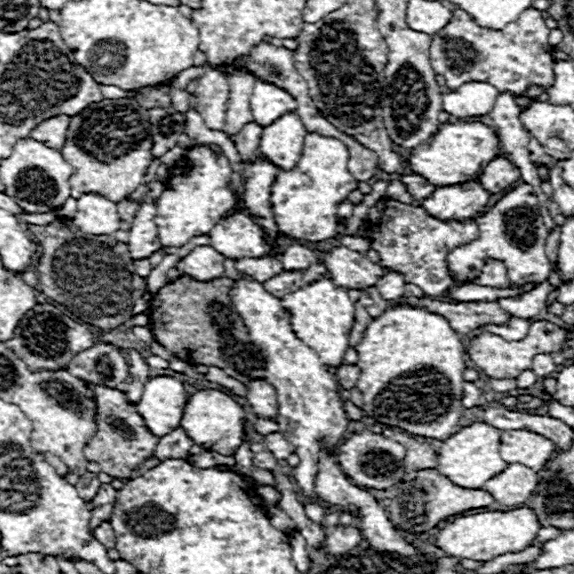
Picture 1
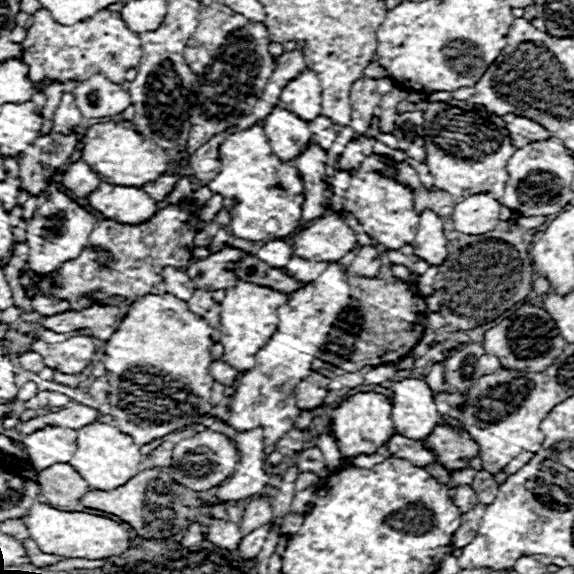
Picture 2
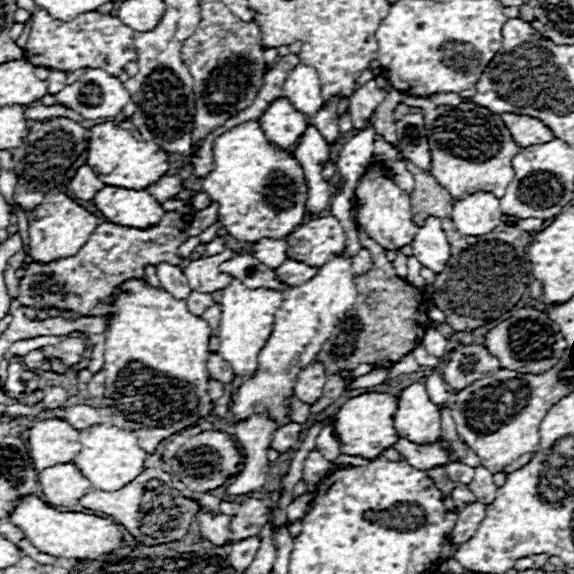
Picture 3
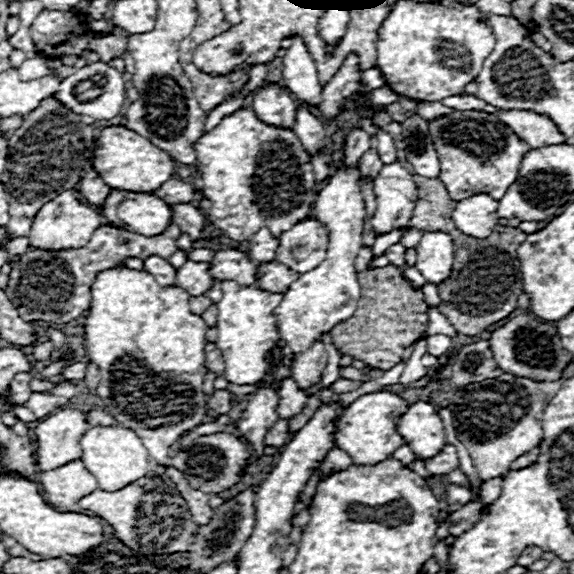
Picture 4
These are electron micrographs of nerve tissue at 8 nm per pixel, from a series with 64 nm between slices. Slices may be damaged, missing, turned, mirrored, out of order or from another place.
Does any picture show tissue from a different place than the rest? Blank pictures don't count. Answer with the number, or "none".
none

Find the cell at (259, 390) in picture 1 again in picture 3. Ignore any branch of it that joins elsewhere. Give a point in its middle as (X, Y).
(310, 384)

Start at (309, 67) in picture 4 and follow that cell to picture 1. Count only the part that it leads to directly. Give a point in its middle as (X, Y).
(268, 103)

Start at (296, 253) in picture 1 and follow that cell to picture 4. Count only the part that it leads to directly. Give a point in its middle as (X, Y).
(262, 246)

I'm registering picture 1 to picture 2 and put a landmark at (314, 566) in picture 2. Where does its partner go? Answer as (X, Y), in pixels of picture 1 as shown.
(259, 566)

